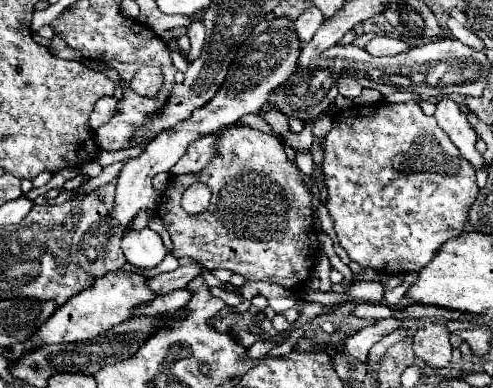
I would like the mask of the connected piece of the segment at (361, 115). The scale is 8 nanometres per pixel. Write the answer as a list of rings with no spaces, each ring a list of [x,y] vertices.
[[[417,101],[351,107],[333,117],[333,127],[323,143],[323,171],[329,189],[327,209],[335,221],[339,245],[351,261],[385,275],[421,271],[445,241],[463,233],[467,211],[477,199],[475,169],[459,155],[437,121],[421,111]]]

